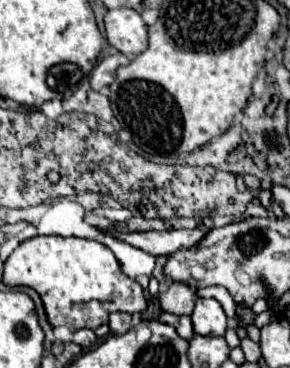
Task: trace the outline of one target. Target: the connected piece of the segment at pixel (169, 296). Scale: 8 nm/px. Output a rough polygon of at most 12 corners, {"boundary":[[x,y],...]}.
{"boundary":[[173,283],[159,293],[161,309],[191,315],[195,287]]}

